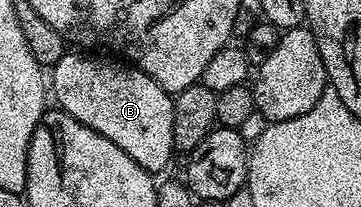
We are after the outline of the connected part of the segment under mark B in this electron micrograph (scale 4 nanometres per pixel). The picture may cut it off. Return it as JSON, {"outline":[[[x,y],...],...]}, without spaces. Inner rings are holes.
{"outline":[[[65,52],[62,60],[50,70],[50,94],[56,97],[55,105],[74,116],[86,128],[94,128],[106,140],[118,144],[126,156],[130,156],[143,170],[149,174],[159,175],[159,170],[164,170],[176,150],[174,144],[174,98],[162,89],[154,79],[146,76],[139,68],[125,64],[120,60],[107,62],[107,57],[87,58],[84,52]]]}

